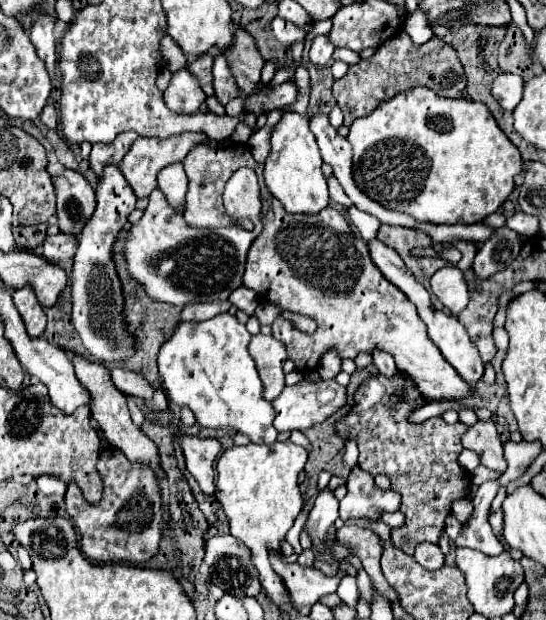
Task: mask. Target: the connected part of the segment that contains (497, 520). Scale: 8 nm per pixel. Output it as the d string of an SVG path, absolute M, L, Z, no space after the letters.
M497 510L497 512L493 512L493 514L489 516L489 524L491 524L491 528L493 528L493 532L495 532L495 536L499 538L499 542L503 544L503 548L505 548L505 550L509 550L511 546L509 546L507 542L503 542L503 538L499 536L499 534L503 532L503 510Z

